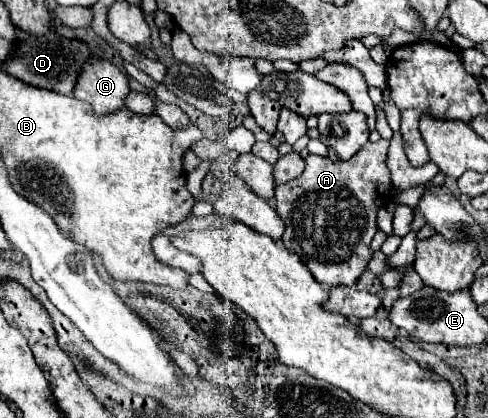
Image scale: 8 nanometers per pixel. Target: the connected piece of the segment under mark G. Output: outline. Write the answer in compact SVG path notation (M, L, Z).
M91 58L89 66L83 66L73 96L89 102L97 116L125 110L125 98L129 94L127 76L107 60Z

